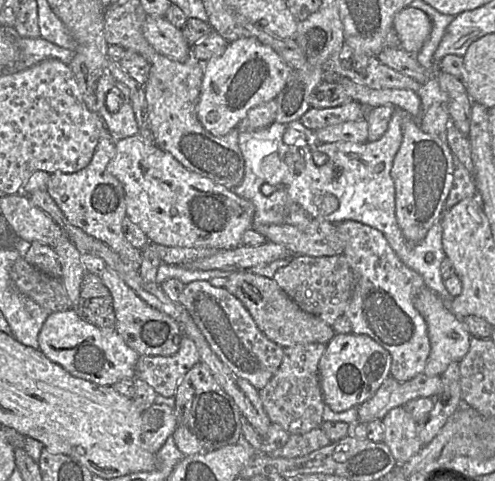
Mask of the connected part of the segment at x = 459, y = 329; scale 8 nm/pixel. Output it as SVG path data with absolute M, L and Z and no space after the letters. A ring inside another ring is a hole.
M424 286L414 298L414 306L425 319L431 351L423 374L434 377L440 376L452 362L460 362L468 353L471 334L467 330L463 319L455 316L445 301L433 290Z

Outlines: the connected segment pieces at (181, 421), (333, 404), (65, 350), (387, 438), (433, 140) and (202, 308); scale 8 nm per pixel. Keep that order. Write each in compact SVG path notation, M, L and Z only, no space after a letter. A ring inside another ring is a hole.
M197 363L185 374L177 386L174 400L174 414L178 425L187 427L198 438L204 451L214 451L235 444L242 437L242 415L233 399L216 382L206 364Z
M336 334L327 344L319 365L319 379L325 406L334 412L344 412L358 407L374 396L382 383L390 377L392 357L390 353L367 335Z
M74 308L53 312L45 320L39 336L39 350L73 377L101 386L113 386L123 379L136 378L140 355L130 348L115 329L100 328L83 320Z
M402 406L391 409L381 421L384 427L383 442L389 447L397 464L404 464L421 450L423 445L419 438L419 425Z
M403 113L402 132L403 140L391 169L395 184L396 218L404 237L416 244L440 221L446 210L446 201L453 184L455 158L442 137L423 132L418 118L407 113Z
M208 281L186 284L178 301L189 313L213 353L235 375L261 390L276 373L284 348L269 340L257 327L240 300L226 288L213 287Z

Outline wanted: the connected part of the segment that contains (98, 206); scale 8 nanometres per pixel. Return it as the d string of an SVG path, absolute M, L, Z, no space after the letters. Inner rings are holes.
M104 128L89 165L75 173L50 174L46 192L71 225L103 241L124 263L139 270L143 260L142 252L127 241L122 231L122 223L126 218L126 192L109 170L109 164L115 156L116 140L116 137Z

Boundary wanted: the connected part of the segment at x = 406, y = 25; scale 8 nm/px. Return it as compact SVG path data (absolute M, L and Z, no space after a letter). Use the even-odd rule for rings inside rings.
M408 6L395 15L393 27L398 35L400 46L416 55L428 38L432 23L425 12Z

